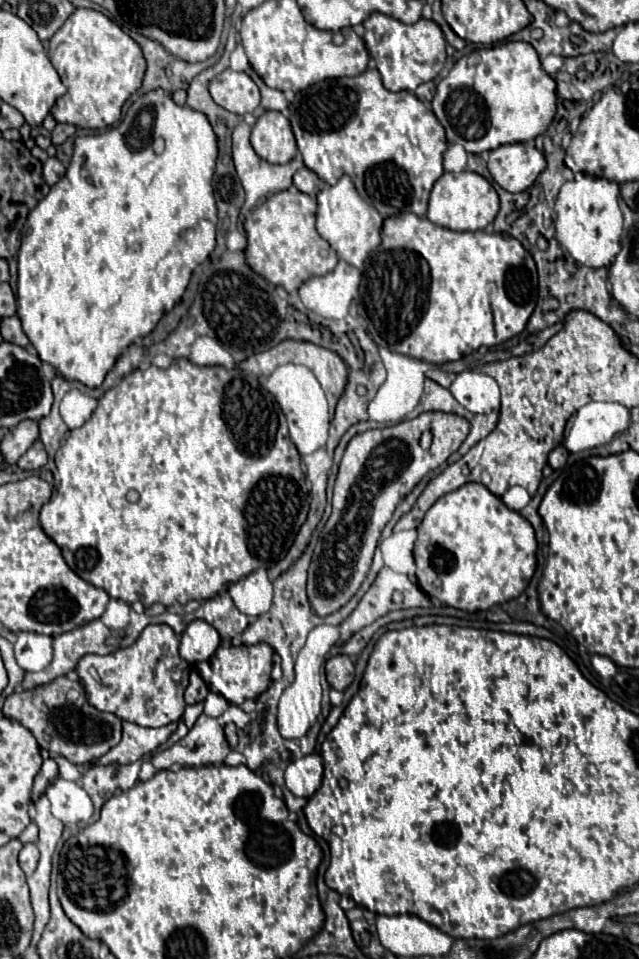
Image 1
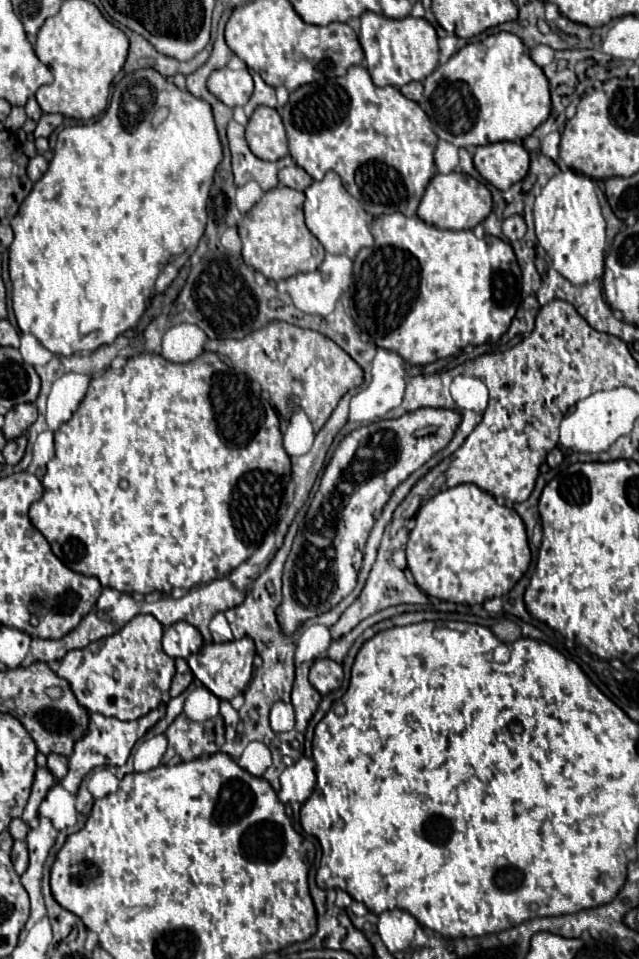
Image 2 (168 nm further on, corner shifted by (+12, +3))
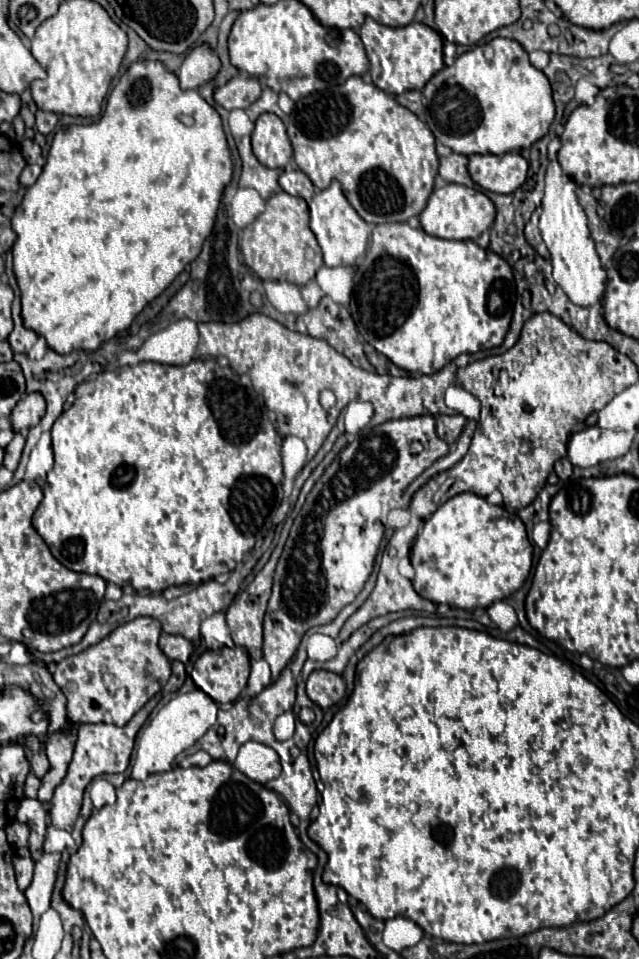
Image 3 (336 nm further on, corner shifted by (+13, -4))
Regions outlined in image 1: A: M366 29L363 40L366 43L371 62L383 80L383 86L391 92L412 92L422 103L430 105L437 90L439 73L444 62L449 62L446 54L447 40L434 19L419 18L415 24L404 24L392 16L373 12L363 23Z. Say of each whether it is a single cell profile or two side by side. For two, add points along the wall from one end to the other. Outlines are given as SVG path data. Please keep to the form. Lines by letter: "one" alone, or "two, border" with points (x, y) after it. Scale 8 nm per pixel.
A: two, border (437, 80), (425, 81), (412, 92)

